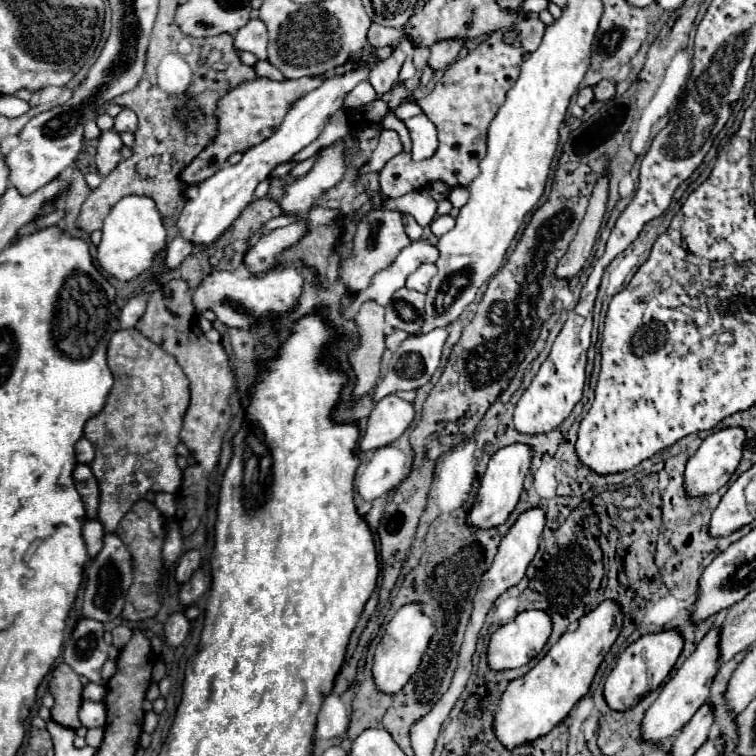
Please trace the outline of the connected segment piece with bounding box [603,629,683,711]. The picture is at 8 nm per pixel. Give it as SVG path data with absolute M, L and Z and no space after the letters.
M675 629L663 631L663 633L649 633L649 635L643 635L639 641L631 643L621 653L615 669L609 673L609 677L605 681L603 695L605 695L607 705L613 711L627 711L627 709L635 707L643 697L647 697L651 691L655 691L667 679L681 649L683 649L683 639Z

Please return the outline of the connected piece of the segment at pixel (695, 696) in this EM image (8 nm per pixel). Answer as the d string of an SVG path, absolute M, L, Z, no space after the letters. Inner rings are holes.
M713 627L703 641L697 645L695 653L675 671L675 675L665 683L655 703L645 711L645 717L641 721L641 739L653 743L655 747L663 749L671 737L681 731L689 719L695 715L695 711L707 701L709 687L713 683L713 677L719 669L719 627Z

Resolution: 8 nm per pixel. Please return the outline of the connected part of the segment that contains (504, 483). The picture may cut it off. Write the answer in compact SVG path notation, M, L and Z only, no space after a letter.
M521 443L503 447L491 457L491 461L487 465L487 471L485 471L485 475L481 479L481 487L479 487L477 499L475 499L469 515L467 515L467 525L469 527L491 529L491 527L499 527L499 525L503 525L507 521L507 517L515 509L515 505L519 501L519 495L523 491L523 479L527 475L531 457L533 457L531 447L521 445Z

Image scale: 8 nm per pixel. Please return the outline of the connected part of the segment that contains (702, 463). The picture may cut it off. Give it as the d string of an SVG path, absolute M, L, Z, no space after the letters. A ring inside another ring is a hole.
M729 427L729 429L721 429L717 433L711 433L701 447L695 451L695 455L689 457L687 461L687 469L685 469L685 495L689 499L697 499L703 495L711 495L717 493L723 485L727 485L727 481L731 479L731 475L735 473L741 455L743 455L743 441L745 441L745 431L739 427Z

